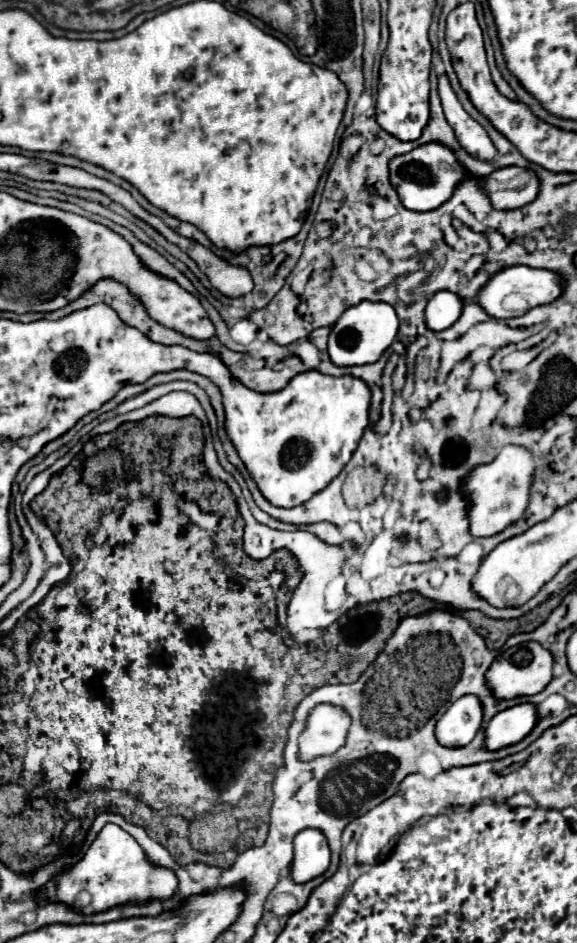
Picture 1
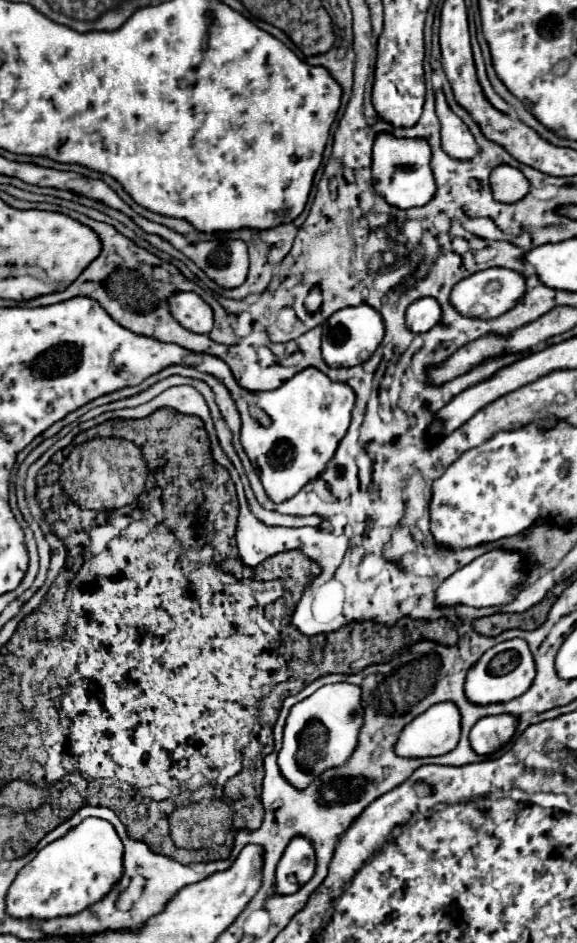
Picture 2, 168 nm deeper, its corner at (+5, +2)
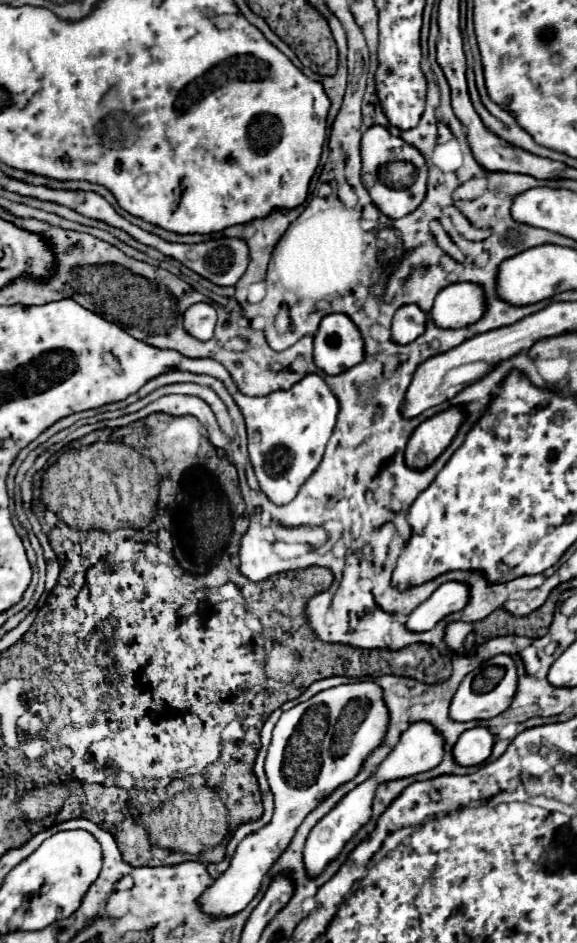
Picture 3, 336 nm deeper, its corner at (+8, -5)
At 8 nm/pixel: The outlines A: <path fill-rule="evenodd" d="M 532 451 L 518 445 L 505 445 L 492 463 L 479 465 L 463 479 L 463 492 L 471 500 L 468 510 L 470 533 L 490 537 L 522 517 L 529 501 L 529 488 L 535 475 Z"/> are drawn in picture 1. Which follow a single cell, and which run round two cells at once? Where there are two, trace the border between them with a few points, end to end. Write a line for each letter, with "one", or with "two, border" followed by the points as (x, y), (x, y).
A: one

